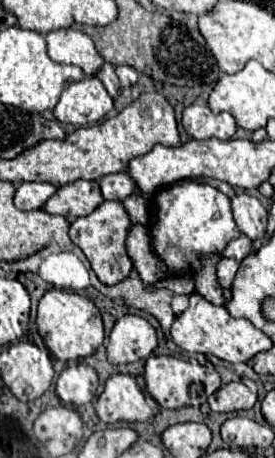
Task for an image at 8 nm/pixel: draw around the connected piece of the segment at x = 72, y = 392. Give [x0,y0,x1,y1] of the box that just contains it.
[55,363,99,405]

